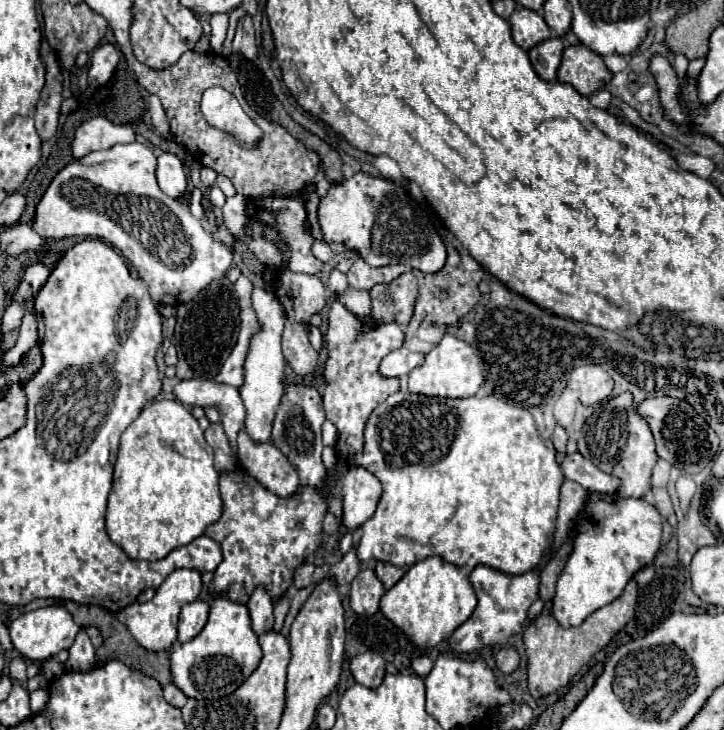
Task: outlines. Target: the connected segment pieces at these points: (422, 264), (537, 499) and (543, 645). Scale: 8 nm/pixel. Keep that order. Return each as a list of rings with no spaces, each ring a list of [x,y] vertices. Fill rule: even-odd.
[[[357,172],[343,184],[331,186],[327,196],[319,202],[317,214],[327,242],[343,242],[357,250],[373,268],[407,264],[433,274],[445,264],[447,252],[429,216],[421,210],[419,202],[415,202],[399,184],[389,180]]]
[[[399,390],[395,394],[391,394],[383,404],[379,404],[373,414],[367,420],[365,426],[365,448],[361,454],[357,454],[353,458],[353,462],[339,462],[339,470],[345,472],[349,468],[349,464],[355,466],[363,466],[369,472],[373,472],[381,484],[383,484],[383,496],[379,500],[379,506],[375,510],[375,514],[371,516],[371,520],[367,520],[361,528],[363,528],[363,538],[357,546],[357,554],[361,560],[383,560],[395,566],[411,566],[423,558],[429,556],[441,556],[443,560],[455,564],[455,566],[471,566],[475,568],[477,564],[485,564],[491,566],[503,574],[511,574],[511,576],[519,576],[525,572],[531,572],[535,568],[539,568],[541,558],[547,556],[547,552],[553,546],[553,534],[555,534],[555,520],[557,520],[557,500],[559,500],[559,488],[563,484],[563,472],[557,464],[555,452],[551,454],[551,450],[545,446],[543,438],[537,436],[537,428],[533,422],[533,416],[525,410],[519,408],[515,404],[503,402],[495,396],[471,396],[471,398],[463,398],[463,400],[451,400],[451,398],[429,398],[429,396],[421,396],[421,394],[413,394],[409,390]]]
[[[629,580],[623,594],[615,598],[611,604],[595,610],[591,616],[585,618],[581,626],[561,628],[551,614],[541,614],[533,620],[527,630],[523,632],[523,642],[527,650],[527,676],[529,676],[529,694],[539,700],[545,698],[557,688],[567,686],[569,680],[601,650],[605,648],[611,638],[635,616],[637,604],[637,582]]]

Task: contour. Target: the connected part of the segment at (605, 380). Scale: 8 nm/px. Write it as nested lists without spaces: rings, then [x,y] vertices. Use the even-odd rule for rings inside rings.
[[[585,364],[571,372],[567,388],[579,394],[583,406],[595,406],[611,396],[613,378],[603,368],[595,364]]]

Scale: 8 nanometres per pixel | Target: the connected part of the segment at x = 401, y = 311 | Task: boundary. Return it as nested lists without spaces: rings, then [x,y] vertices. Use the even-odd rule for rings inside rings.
[[[405,272],[399,278],[395,278],[389,284],[375,284],[371,290],[371,318],[375,320],[375,324],[381,322],[399,322],[399,324],[407,324],[413,316],[413,306],[417,300],[417,280],[413,276],[413,272]]]

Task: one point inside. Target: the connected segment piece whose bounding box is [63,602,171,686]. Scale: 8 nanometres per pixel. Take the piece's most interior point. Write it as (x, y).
(117, 643)

